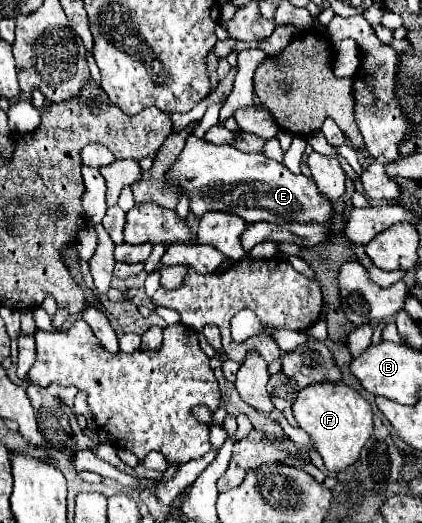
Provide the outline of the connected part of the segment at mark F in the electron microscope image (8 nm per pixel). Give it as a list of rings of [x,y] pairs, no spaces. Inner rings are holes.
[[[324,382],[324,384],[312,384],[304,390],[298,392],[298,398],[292,406],[294,410],[294,418],[298,422],[298,426],[310,436],[314,450],[322,456],[324,466],[330,472],[342,472],[346,470],[350,464],[354,464],[360,458],[360,450],[366,444],[366,440],[372,434],[372,410],[370,404],[366,402],[366,398],[362,394],[358,394],[354,388],[346,386],[344,382]]]

